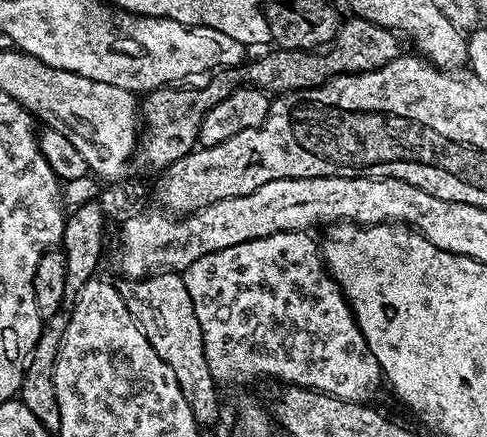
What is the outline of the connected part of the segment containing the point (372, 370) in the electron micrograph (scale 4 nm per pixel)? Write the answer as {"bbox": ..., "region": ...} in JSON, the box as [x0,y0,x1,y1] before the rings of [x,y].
{"bbox":[184,232,384,403],"region":[[[309,232],[300,233],[277,233],[260,239],[252,239],[248,243],[240,243],[236,247],[228,247],[224,253],[209,253],[196,263],[192,263],[184,271],[184,278],[187,283],[188,293],[192,297],[192,304],[195,307],[196,317],[200,321],[200,330],[203,331],[203,347],[206,352],[208,367],[211,369],[212,377],[219,386],[224,385],[246,385],[257,377],[275,377],[286,385],[299,385],[305,389],[314,389],[317,393],[327,393],[333,397],[339,397],[345,401],[356,401],[366,403],[371,400],[370,396],[381,386],[384,381],[382,368],[376,363],[376,355],[368,347],[360,327],[356,323],[354,313],[350,310],[350,303],[342,294],[339,285],[330,278],[326,269],[326,262],[322,260],[320,245],[317,240],[310,238]]]}

